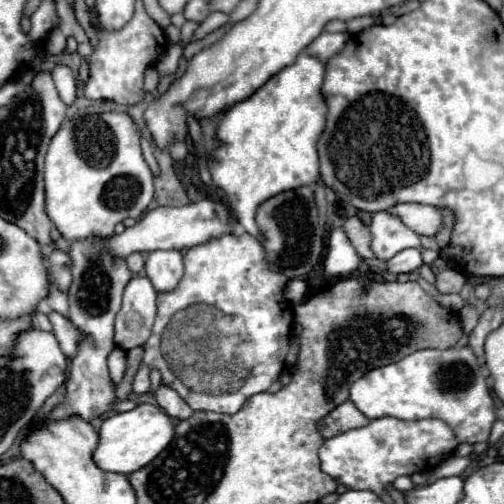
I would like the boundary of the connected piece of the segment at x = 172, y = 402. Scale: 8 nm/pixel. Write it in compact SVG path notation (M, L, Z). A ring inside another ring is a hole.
M163 384L159 386L155 400L175 420L189 420L189 416L193 416L193 410L187 406L187 402L175 390L171 390Z

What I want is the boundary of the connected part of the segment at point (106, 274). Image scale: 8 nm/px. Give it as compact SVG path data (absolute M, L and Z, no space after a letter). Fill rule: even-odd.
M87 238L71 244L69 256L73 260L73 282L69 288L69 318L81 332L81 340L77 346L77 356L71 360L69 366L69 378L65 382L67 396L59 406L51 410L49 420L79 414L83 420L89 422L107 412L125 412L137 406L133 400L117 400L107 366L107 358L115 348L115 314L121 308L123 288L133 274L127 270L125 260L115 260L105 252L105 242L107 238Z

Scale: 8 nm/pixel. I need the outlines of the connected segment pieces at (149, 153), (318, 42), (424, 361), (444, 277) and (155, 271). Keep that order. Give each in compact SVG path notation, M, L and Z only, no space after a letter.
M141 138L141 150L143 150L145 162L149 164L151 172L153 172L153 174L157 174L157 172L159 172L159 166L157 166L157 162L155 162L155 158L153 158L153 148L151 148L151 144L149 144L149 140L147 140L147 138Z
M323 32L319 38L315 38L305 48L305 52L309 52L309 56L315 56L321 62L327 62L331 56L335 56L337 52L343 50L347 38L349 38L347 34L329 34L329 32Z
M469 346L449 350L417 350L399 362L373 368L349 388L349 400L369 418L395 416L401 420L439 418L447 422L459 442L487 442L495 422L495 406L487 386L485 368L477 366L477 358Z
M443 270L437 274L437 290L443 292L443 294L449 294L449 292L461 292L465 284L465 276L457 270Z
M179 250L151 252L145 260L145 272L157 292L169 292L183 276L183 256Z

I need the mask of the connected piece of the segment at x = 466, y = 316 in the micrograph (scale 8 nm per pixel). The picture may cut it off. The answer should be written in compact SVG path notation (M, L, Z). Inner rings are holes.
M465 304L465 306L463 306L463 310L459 312L459 316L461 316L463 332L465 332L465 334L469 334L469 332L475 328L475 324L477 324L477 318L479 318L477 310L475 310L471 304Z

